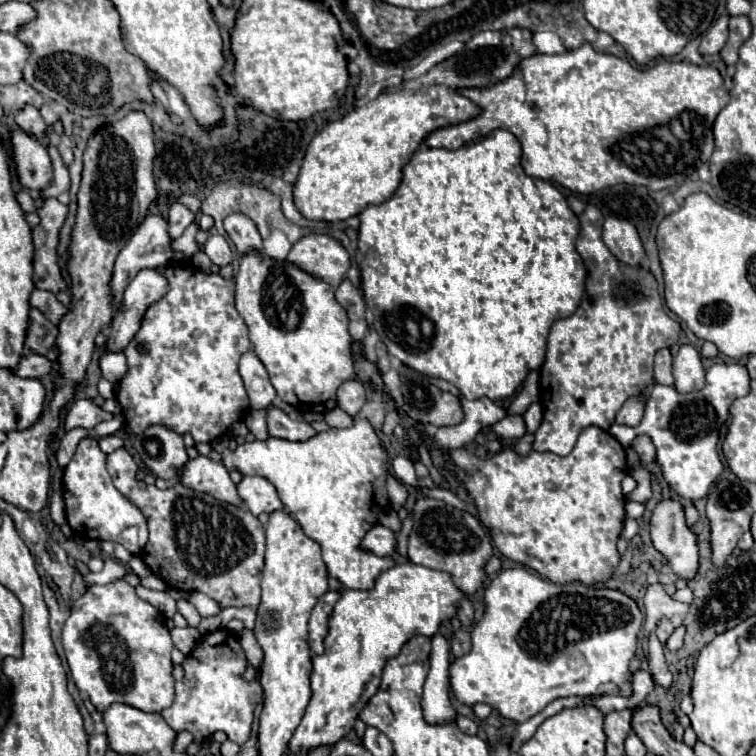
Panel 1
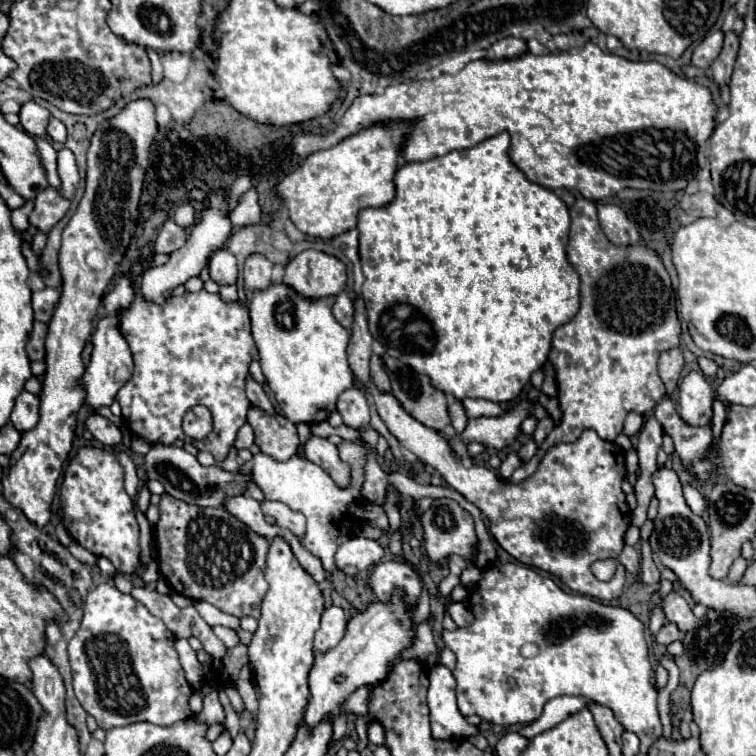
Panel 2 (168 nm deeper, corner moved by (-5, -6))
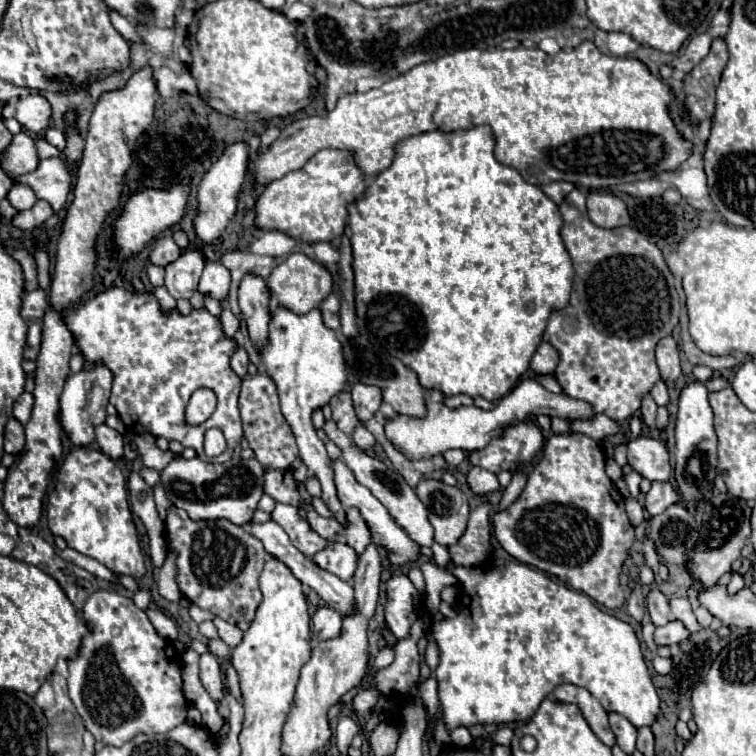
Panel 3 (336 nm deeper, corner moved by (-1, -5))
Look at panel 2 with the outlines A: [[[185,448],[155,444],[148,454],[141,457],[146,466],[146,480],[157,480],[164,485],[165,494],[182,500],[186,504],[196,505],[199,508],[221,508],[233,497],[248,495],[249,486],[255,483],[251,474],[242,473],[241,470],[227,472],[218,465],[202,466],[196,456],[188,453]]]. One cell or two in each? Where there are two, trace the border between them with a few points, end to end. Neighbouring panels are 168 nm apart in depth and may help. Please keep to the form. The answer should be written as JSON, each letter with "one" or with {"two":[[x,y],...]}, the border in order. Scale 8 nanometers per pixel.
{"A":"one"}

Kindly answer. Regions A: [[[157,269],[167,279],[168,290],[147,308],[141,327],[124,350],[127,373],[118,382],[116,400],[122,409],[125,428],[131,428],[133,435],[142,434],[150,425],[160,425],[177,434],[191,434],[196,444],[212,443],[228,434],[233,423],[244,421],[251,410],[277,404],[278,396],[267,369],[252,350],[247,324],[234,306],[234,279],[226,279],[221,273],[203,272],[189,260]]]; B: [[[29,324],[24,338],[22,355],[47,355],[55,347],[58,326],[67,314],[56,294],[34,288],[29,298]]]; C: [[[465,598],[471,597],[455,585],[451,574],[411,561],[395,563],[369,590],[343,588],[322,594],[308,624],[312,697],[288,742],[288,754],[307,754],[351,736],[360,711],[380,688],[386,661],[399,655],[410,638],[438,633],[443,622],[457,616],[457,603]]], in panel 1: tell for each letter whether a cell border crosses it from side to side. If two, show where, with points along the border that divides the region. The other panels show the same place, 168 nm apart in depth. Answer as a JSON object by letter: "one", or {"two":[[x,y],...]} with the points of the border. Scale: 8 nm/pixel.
{"A":{"two":[[251,349],[240,356],[237,365],[251,409]]},"B":{"two":[[30,307],[35,307],[57,326]]},"C":{"two":[[341,591],[327,618],[327,632],[323,638],[323,652],[312,657]]}}

